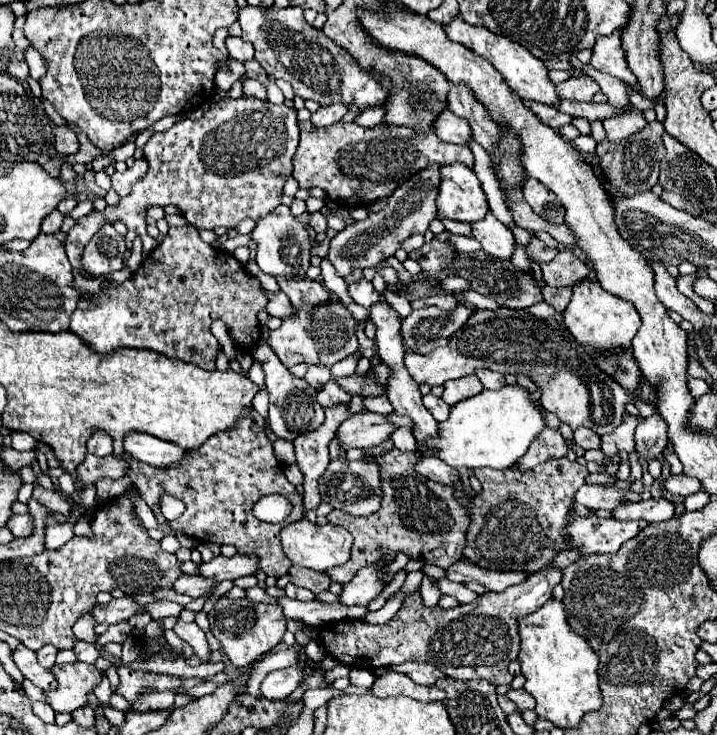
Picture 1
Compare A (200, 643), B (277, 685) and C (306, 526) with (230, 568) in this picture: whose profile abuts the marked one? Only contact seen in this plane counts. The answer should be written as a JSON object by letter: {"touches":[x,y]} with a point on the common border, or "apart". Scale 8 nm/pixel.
{"A":"apart","B":"apart","C":"apart"}

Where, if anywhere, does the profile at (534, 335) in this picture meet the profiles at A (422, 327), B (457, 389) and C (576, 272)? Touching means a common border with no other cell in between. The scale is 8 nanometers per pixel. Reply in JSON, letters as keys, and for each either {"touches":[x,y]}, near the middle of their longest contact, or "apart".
{"A":{"touches":[461,326]},"B":{"touches":[458,377]},"C":"apart"}

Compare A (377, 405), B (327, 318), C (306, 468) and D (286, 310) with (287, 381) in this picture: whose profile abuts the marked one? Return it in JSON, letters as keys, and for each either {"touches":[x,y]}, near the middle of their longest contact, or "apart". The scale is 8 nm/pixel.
{"A":"apart","B":{"touches":[275,354]},"C":{"touches":[314,429]},"D":"apart"}

